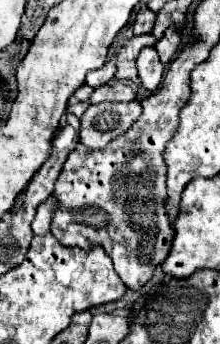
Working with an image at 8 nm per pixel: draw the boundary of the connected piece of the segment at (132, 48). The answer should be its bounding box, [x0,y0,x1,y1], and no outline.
[115,34,155,82]

